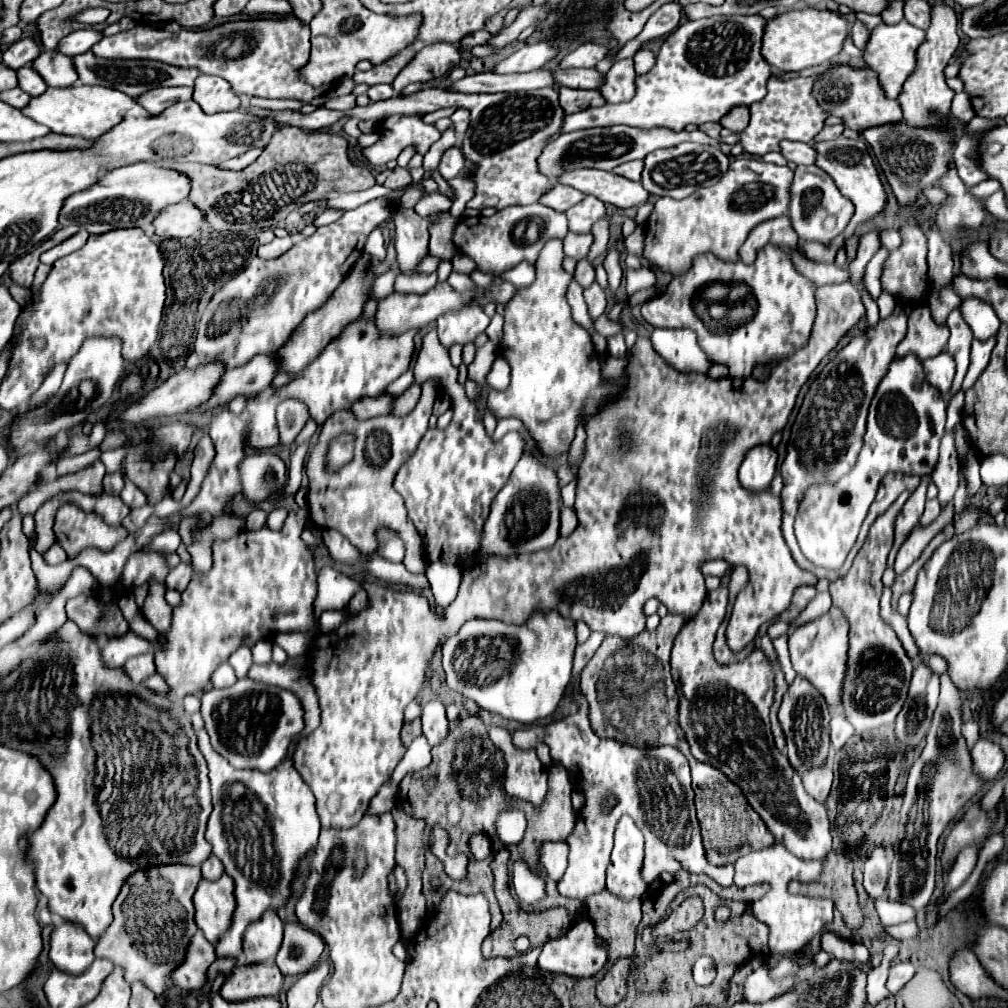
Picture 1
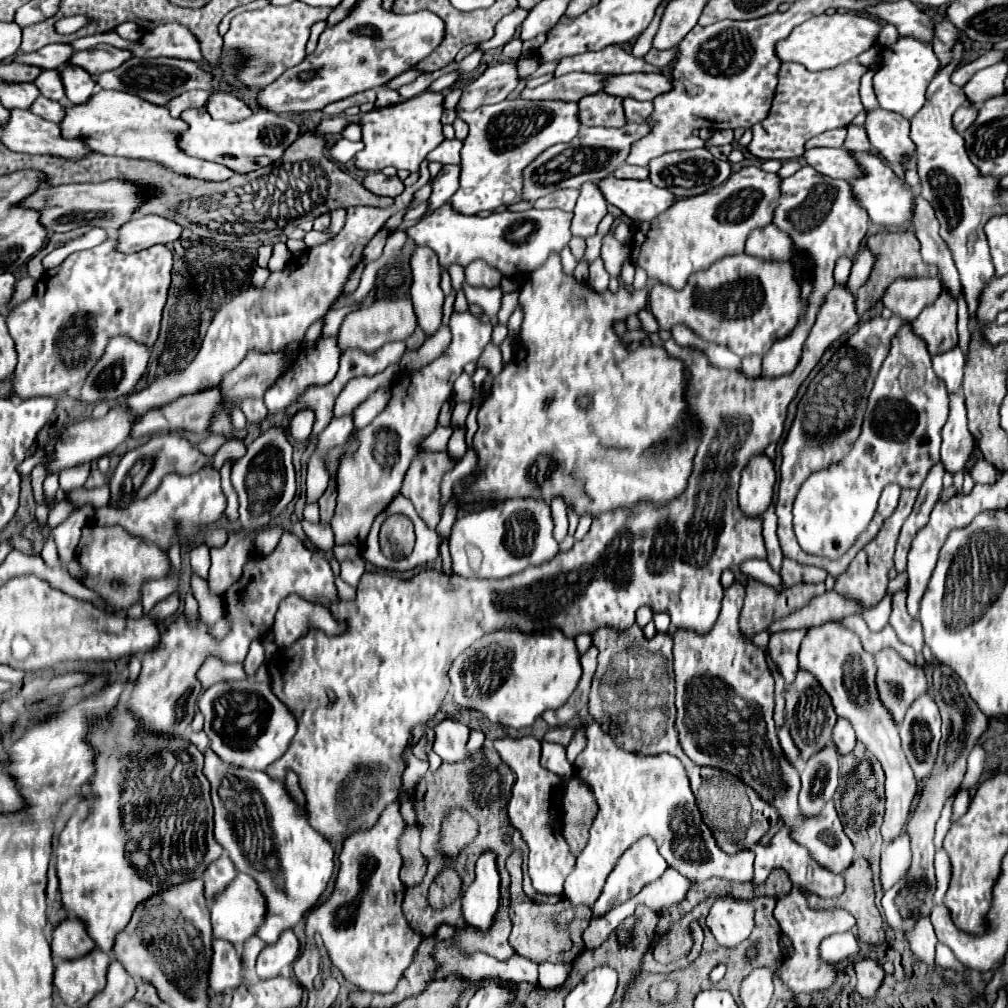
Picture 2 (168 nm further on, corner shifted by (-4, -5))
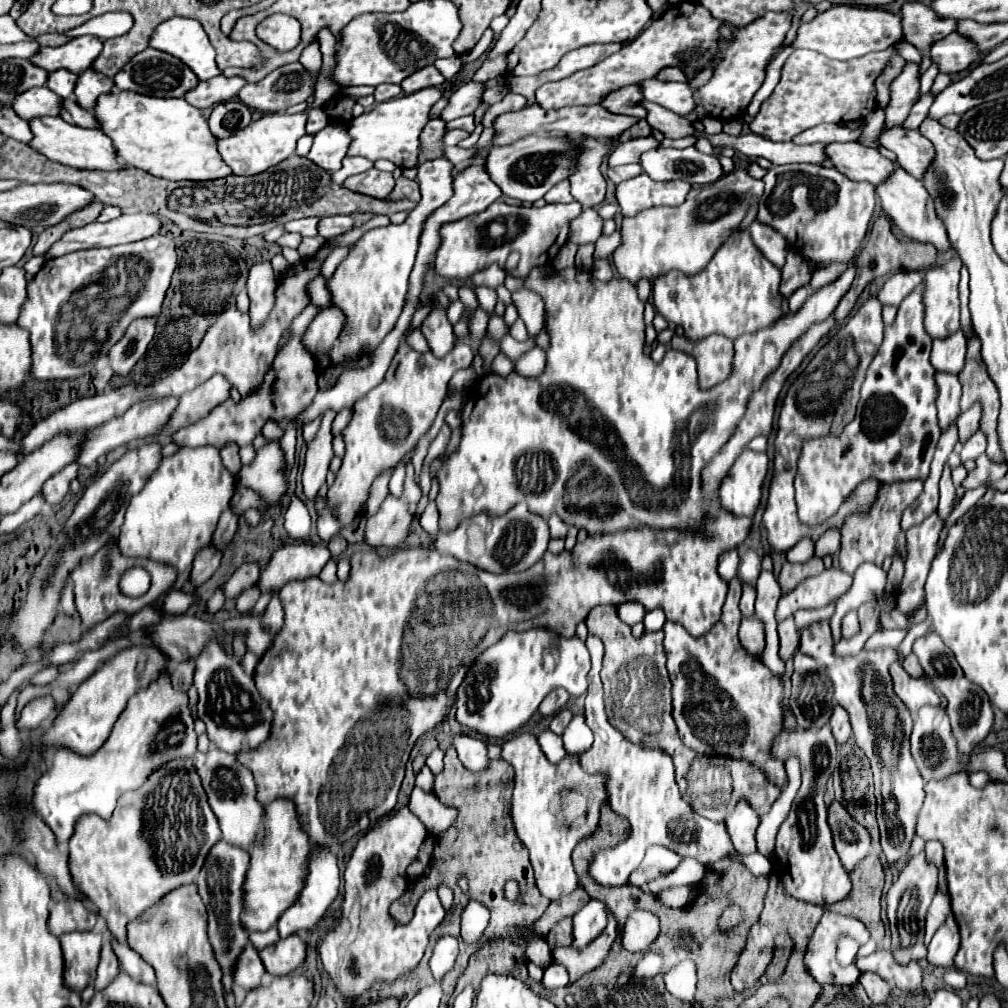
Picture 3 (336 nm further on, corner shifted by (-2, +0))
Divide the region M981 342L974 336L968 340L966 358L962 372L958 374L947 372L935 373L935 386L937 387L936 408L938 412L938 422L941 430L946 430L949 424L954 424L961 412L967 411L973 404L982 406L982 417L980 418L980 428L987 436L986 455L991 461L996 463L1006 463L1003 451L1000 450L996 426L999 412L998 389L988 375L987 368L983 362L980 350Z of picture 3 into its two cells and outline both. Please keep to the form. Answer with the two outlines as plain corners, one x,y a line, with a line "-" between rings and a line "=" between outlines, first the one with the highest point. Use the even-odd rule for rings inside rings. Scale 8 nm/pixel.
974,336
968,340
968,347
966,352
966,358
962,372
958,373
960,385
962,386
962,394
960,399
960,410
962,412
967,411
973,404
980,404
982,406
982,417
980,418
980,428
987,436
986,455
989,456
991,461
996,463
1006,463
1003,451
1000,450
998,435
996,433
996,426
998,422
999,412
999,396
998,389
988,375
987,368
983,362
980,350
981,342
=
947,372
935,373
935,386
937,387
936,408
938,422
941,430
946,430
949,424
954,424
958,419
962,386
958,374

